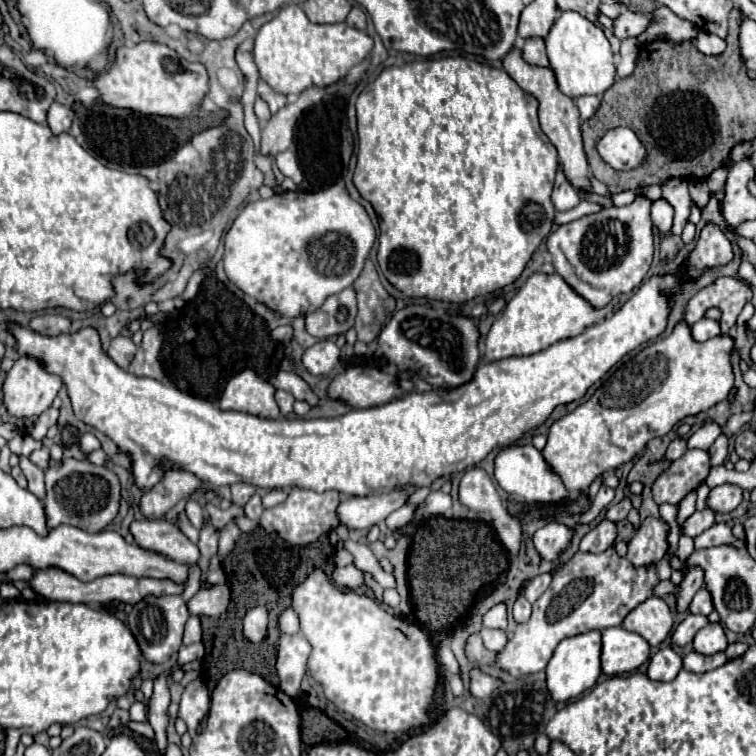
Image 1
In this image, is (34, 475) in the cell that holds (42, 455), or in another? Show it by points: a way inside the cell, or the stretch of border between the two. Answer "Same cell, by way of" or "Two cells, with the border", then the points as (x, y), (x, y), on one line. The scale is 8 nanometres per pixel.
Two cells, with the border (29, 458), (29, 460), (33, 464), (36, 464), (37, 466), (39, 466), (40, 469), (43, 469), (44, 471)

